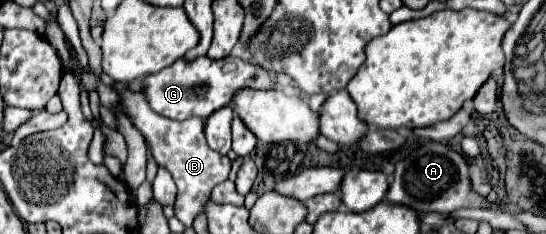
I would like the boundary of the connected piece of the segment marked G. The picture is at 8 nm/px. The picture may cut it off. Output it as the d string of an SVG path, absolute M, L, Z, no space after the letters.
M184 57L164 67L158 73L150 73L142 79L142 95L148 101L148 105L154 109L154 113L160 113L168 119L188 119L188 117L208 117L214 109L220 109L224 105L230 105L232 93L236 89L270 89L274 87L274 79L264 71L258 69L252 63L246 63L242 59L224 57L224 59L210 59L210 57L196 57L194 61L186 61Z

